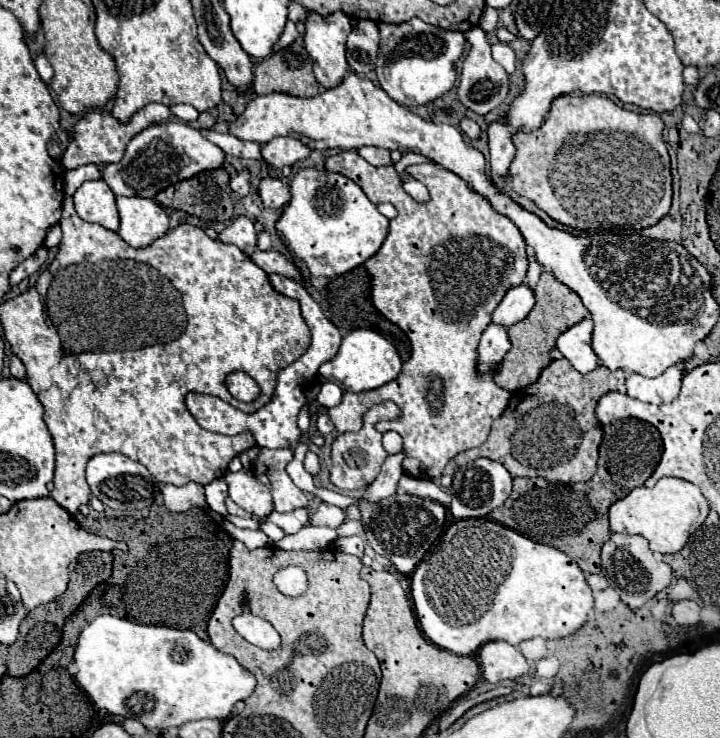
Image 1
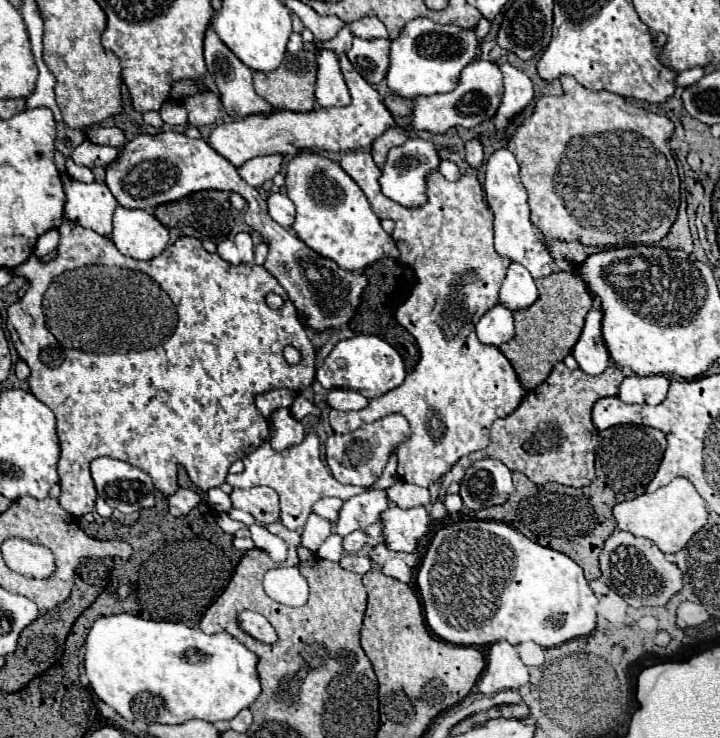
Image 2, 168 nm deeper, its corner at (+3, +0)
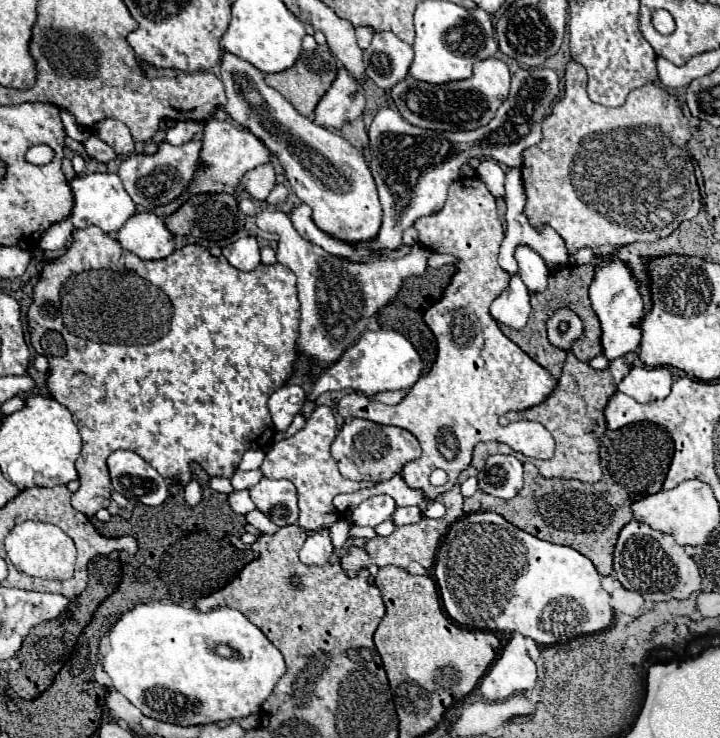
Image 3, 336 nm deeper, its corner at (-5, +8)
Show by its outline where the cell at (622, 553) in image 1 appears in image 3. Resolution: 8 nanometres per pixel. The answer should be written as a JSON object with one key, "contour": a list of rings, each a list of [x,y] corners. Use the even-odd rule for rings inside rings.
{"contour":[[[630,520],[616,542],[614,548],[614,576],[626,590],[636,590],[644,600],[662,602],[672,598],[688,598],[692,592],[700,590],[700,572],[694,560],[684,552],[680,544],[670,534],[652,530],[650,526]]]}

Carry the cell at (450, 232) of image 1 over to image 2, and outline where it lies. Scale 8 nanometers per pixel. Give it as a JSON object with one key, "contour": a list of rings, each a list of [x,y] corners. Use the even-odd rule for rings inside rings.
{"contour":[[[350,152],[340,160],[340,166],[362,188],[374,214],[380,220],[394,220],[396,228],[392,238],[400,250],[400,262],[416,272],[418,282],[412,286],[408,300],[396,308],[396,320],[416,338],[420,348],[420,362],[414,368],[414,372],[406,376],[406,382],[402,386],[390,390],[382,398],[370,400],[370,404],[364,410],[340,412],[332,408],[330,426],[334,432],[346,434],[354,432],[364,424],[376,422],[388,414],[402,414],[408,420],[412,434],[410,440],[398,448],[398,476],[408,484],[428,488],[430,484],[438,482],[462,456],[476,450],[484,450],[490,442],[492,422],[512,414],[528,394],[522,382],[518,382],[518,374],[508,362],[508,358],[502,356],[502,352],[496,346],[482,344],[474,332],[474,326],[480,320],[480,316],[498,304],[500,286],[504,282],[510,262],[500,260],[500,256],[494,250],[494,214],[488,208],[486,194],[484,190],[480,190],[480,182],[474,176],[462,176],[456,182],[448,182],[440,172],[432,172],[428,176],[428,204],[418,210],[410,210],[382,196],[378,184],[380,168],[374,164],[368,152]]]}

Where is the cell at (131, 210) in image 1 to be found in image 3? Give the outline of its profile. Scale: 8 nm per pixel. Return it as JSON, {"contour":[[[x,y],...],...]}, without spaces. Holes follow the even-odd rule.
{"contour":[[[136,210],[128,222],[118,230],[122,248],[134,252],[144,260],[166,258],[174,252],[174,234],[166,228],[162,218],[154,212]]]}

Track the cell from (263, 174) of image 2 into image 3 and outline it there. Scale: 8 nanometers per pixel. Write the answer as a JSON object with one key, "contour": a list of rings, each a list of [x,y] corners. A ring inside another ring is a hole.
{"contour":[[[270,162],[266,164],[260,164],[252,170],[248,170],[244,176],[242,176],[242,186],[244,190],[256,198],[256,200],[266,200],[266,196],[270,194],[272,186],[276,184],[276,172],[274,172],[274,166]]]}

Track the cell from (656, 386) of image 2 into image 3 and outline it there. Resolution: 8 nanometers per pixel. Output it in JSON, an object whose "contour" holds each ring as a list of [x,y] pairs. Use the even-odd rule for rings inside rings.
{"contour":[[[632,368],[618,384],[618,390],[632,396],[636,402],[650,402],[670,394],[672,374],[668,368]]]}

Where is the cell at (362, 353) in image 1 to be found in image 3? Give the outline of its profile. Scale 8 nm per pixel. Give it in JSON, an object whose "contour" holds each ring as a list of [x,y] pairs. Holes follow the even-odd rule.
{"contour":[[[394,330],[364,332],[360,340],[350,346],[332,366],[328,366],[316,380],[310,398],[316,400],[322,392],[350,388],[362,394],[376,394],[386,390],[408,390],[422,374],[422,360],[416,348]]]}

